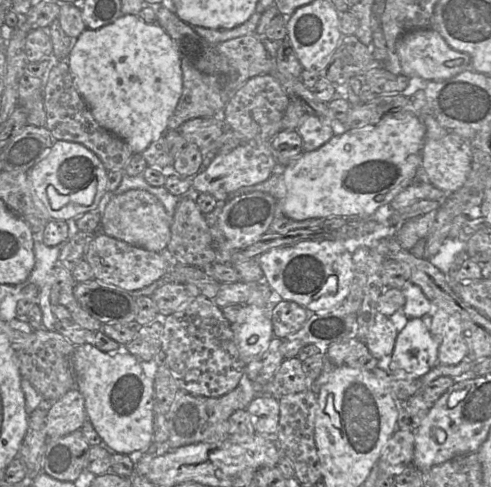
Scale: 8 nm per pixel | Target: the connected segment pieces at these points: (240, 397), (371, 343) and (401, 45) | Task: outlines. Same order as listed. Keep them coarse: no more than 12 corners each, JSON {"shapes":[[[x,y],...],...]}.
{"shapes":[[[244,372],[233,391],[218,398],[178,389],[166,414],[169,449],[220,443],[229,418],[247,409],[268,383]],[[377,313],[365,338],[378,367],[389,370],[398,331]],[[432,27],[396,45],[402,74],[448,80],[471,67]]]}

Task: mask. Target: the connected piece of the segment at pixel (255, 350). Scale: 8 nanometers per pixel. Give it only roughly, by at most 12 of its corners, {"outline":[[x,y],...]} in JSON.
{"outline":[[254,305],[230,324],[245,364],[260,358],[274,337],[271,319]]}

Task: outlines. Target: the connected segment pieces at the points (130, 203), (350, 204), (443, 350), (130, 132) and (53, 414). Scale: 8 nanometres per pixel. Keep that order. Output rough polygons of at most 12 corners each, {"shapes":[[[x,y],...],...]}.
{"shapes":[[[113,193],[102,232],[153,252],[171,223],[156,196]],[[414,114],[334,134],[284,167],[284,213],[371,217],[415,182]],[[431,311],[430,332],[439,343],[437,364],[468,356],[459,318]],[[121,15],[67,63],[95,120],[143,153],[182,94],[179,50]],[[77,387],[52,403],[50,440],[81,430],[87,419]]]}

